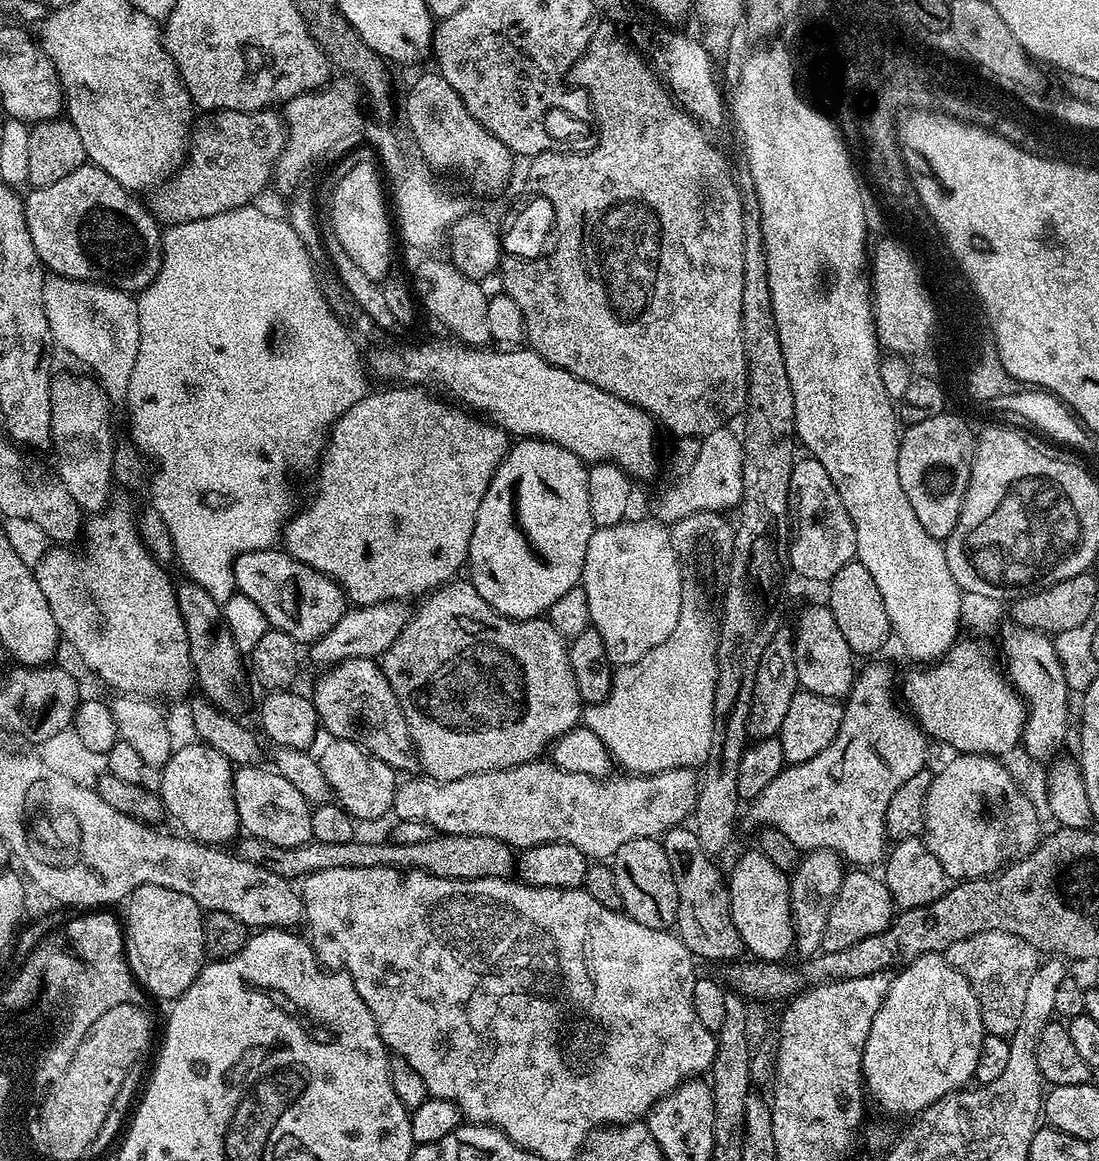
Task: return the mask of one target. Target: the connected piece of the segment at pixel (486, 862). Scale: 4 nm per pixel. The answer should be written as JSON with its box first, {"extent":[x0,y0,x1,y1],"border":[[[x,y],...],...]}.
{"extent":[239,834,517,881],"border":[[[438,834],[433,840],[413,844],[363,844],[357,838],[350,842],[318,842],[309,840],[302,846],[274,846],[258,838],[245,835],[239,841],[240,859],[262,866],[283,880],[299,881],[311,872],[321,872],[331,868],[376,868],[379,866],[407,866],[412,870],[429,872],[432,876],[442,876],[451,880],[503,880],[513,875],[517,853],[506,842],[485,836],[446,836]]]}

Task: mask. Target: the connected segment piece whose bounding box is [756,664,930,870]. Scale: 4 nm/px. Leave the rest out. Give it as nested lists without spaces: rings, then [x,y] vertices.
[[[868,664],[861,672],[859,669],[842,707],[844,717],[834,742],[830,742],[822,754],[801,764],[784,767],[778,778],[774,778],[774,782],[770,782],[770,786],[766,786],[766,790],[757,797],[756,808],[764,811],[769,825],[782,830],[797,850],[829,848],[841,861],[852,863],[857,869],[868,870],[873,867],[871,864],[879,865],[886,856],[886,806],[890,804],[894,790],[925,767],[930,740],[903,707],[896,708],[896,700],[892,697],[892,668],[888,664]]]

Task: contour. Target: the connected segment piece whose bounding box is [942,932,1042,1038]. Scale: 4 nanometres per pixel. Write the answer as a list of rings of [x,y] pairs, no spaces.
[[[979,932],[949,945],[942,955],[951,968],[966,978],[970,990],[974,990],[985,1033],[1012,1037],[1020,1025],[1030,978],[1034,978],[1042,963],[1041,953],[1015,932]]]

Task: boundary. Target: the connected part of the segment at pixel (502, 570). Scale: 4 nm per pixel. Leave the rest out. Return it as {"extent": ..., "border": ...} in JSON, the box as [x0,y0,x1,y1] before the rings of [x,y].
{"extent":[467,439,593,620],"border":[[[521,439],[509,447],[482,498],[482,506],[478,506],[478,518],[468,547],[467,575],[484,601],[509,620],[543,617],[566,590],[581,583],[587,543],[593,531],[585,461],[549,440]]]}

